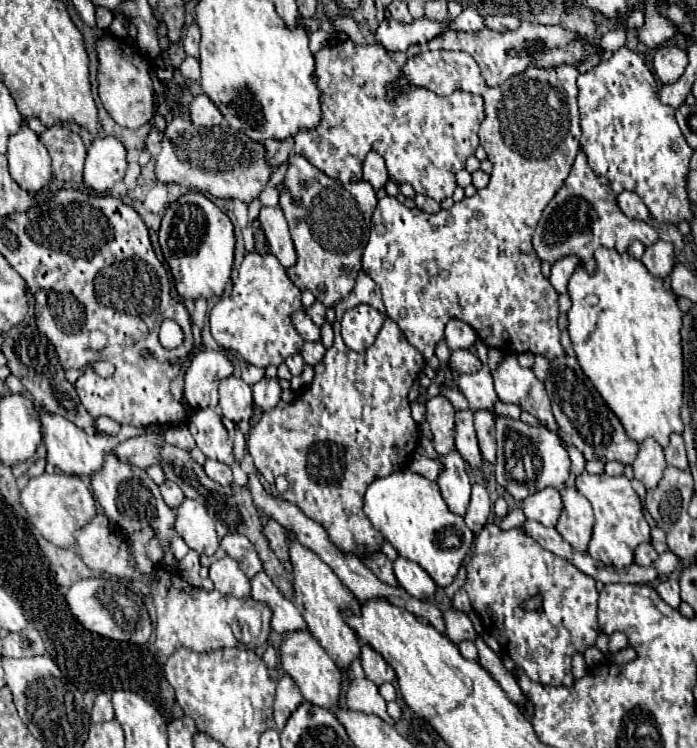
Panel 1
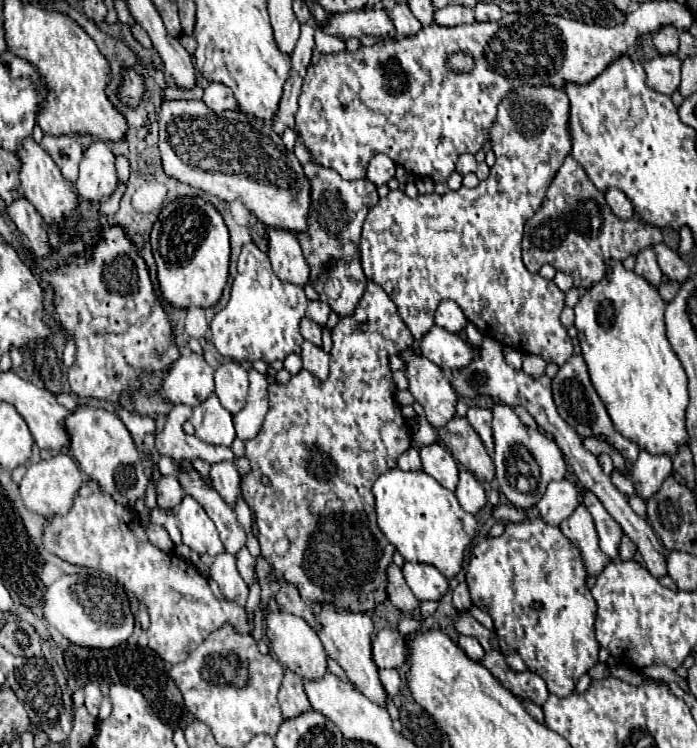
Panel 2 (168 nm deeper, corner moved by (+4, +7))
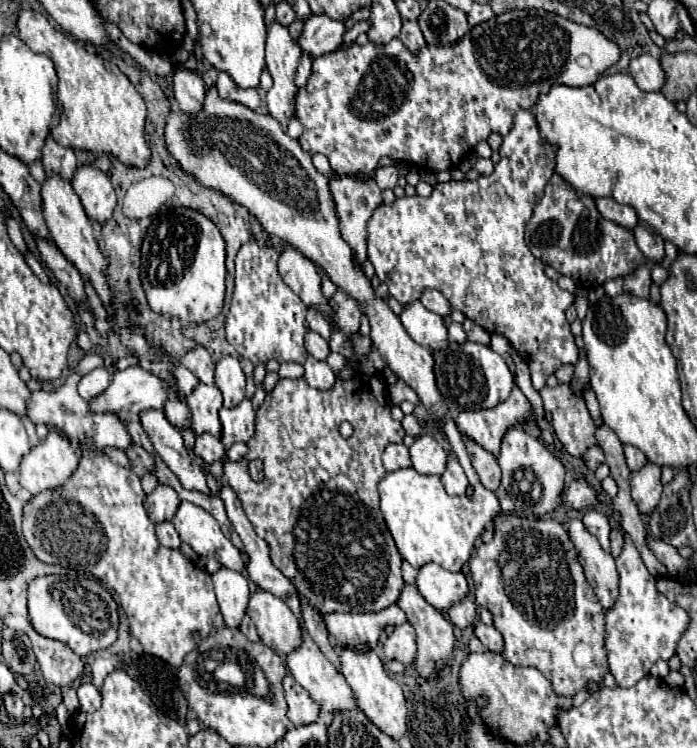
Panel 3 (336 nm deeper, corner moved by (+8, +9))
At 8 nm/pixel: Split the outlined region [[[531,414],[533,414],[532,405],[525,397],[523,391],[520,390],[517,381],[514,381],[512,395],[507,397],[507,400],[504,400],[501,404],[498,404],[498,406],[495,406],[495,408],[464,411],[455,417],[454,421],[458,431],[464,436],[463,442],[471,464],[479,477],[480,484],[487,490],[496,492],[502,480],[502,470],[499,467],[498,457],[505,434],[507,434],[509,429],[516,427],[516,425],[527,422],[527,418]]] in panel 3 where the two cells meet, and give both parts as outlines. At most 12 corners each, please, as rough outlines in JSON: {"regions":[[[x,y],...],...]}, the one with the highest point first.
{"regions":[[[514,381],[495,408],[454,421],[466,439],[499,457],[507,431],[527,422],[532,405]],[[463,438],[480,484],[496,492],[502,480],[498,457]]]}

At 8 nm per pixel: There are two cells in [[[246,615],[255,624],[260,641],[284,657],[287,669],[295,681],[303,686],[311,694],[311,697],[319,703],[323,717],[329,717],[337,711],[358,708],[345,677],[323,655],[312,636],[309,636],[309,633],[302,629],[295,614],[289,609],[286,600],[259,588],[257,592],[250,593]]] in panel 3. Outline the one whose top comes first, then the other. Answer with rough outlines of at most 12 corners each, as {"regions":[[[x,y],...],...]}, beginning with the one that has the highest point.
{"regions":[[[250,593],[246,615],[260,641],[281,657],[301,642],[286,600]],[[306,630],[285,655],[323,717],[358,708],[345,677]]]}

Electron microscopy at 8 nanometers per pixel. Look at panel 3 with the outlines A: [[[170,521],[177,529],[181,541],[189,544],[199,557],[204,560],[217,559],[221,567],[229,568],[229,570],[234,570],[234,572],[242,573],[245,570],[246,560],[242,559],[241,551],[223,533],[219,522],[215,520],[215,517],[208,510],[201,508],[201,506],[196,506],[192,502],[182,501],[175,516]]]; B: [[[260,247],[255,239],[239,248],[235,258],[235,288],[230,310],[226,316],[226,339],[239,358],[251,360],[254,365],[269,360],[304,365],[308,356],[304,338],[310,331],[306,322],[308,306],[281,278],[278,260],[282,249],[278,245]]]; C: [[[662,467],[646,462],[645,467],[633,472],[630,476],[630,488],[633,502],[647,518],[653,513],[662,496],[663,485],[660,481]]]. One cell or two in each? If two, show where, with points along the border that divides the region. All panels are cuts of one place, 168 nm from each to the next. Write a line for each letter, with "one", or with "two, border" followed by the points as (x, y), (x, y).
A: one
B: one
C: one

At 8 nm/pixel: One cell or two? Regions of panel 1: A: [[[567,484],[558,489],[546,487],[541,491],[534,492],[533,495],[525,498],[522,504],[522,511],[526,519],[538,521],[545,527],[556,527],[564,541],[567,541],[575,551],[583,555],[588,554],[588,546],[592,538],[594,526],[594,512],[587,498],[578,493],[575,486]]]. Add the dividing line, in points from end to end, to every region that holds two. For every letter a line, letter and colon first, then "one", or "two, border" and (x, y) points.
A: two, border (559, 489), (563, 507), (556, 526)

